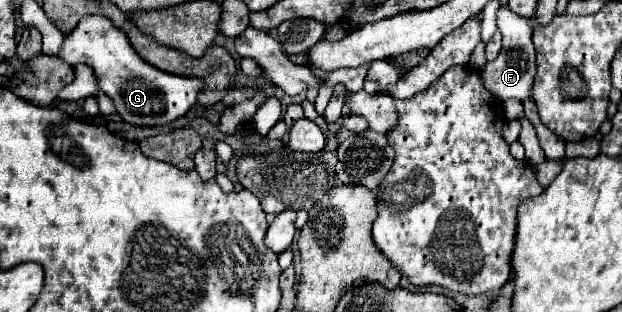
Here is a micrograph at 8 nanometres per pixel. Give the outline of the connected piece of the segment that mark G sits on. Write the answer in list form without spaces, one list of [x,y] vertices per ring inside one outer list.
[[[105,16],[81,18],[77,28],[65,38],[59,56],[71,66],[91,66],[99,80],[99,88],[113,98],[121,118],[135,126],[163,126],[189,116],[189,112],[197,106],[197,96],[205,88],[201,78],[175,76],[143,62],[127,42],[127,36]]]

